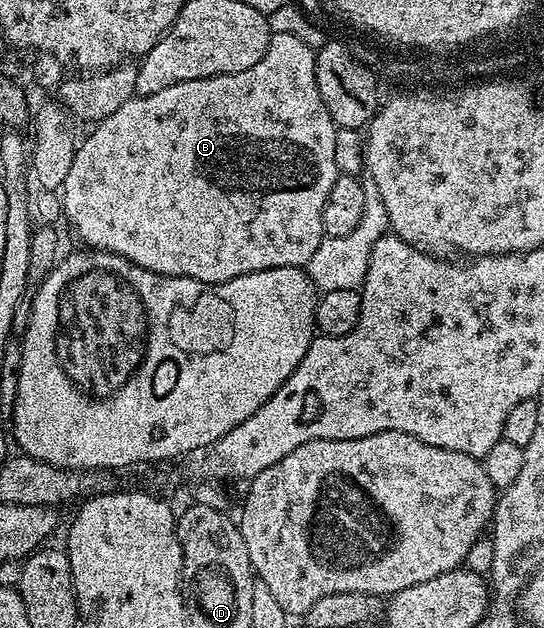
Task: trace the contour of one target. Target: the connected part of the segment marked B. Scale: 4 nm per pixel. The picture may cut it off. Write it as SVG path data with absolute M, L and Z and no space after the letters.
M271 33L271 41L265 50L265 54L261 58L261 62L256 62L254 66L249 66L249 70L241 70L233 74L225 74L224 76L210 76L209 78L201 78L200 80L190 80L189 82L177 82L177 86L168 86L166 90L161 90L157 94L149 94L148 96L140 96L138 94L131 97L129 102L125 102L125 106L120 106L114 114L109 114L109 118L98 121L94 125L95 128L87 137L82 137L81 143L75 149L75 157L73 158L73 166L66 175L64 184L61 187L62 197L62 215L65 220L75 227L75 232L84 240L86 247L91 250L100 252L112 252L121 258L125 258L129 262L133 262L137 266L141 266L150 272L156 272L162 276L188 276L194 280L200 280L206 284L220 284L221 282L229 282L238 276L245 274L253 274L261 270L273 270L274 268L303 268L309 258L313 258L313 254L317 250L317 246L323 240L323 223L321 222L321 210L325 210L325 198L329 198L329 190L333 190L333 182L339 176L337 170L337 161L335 149L337 143L337 134L335 133L335 123L329 114L329 110L325 106L325 102L321 102L321 94L317 90L317 74L315 73L315 53L316 49L309 47L300 38L294 37L293 34Z

